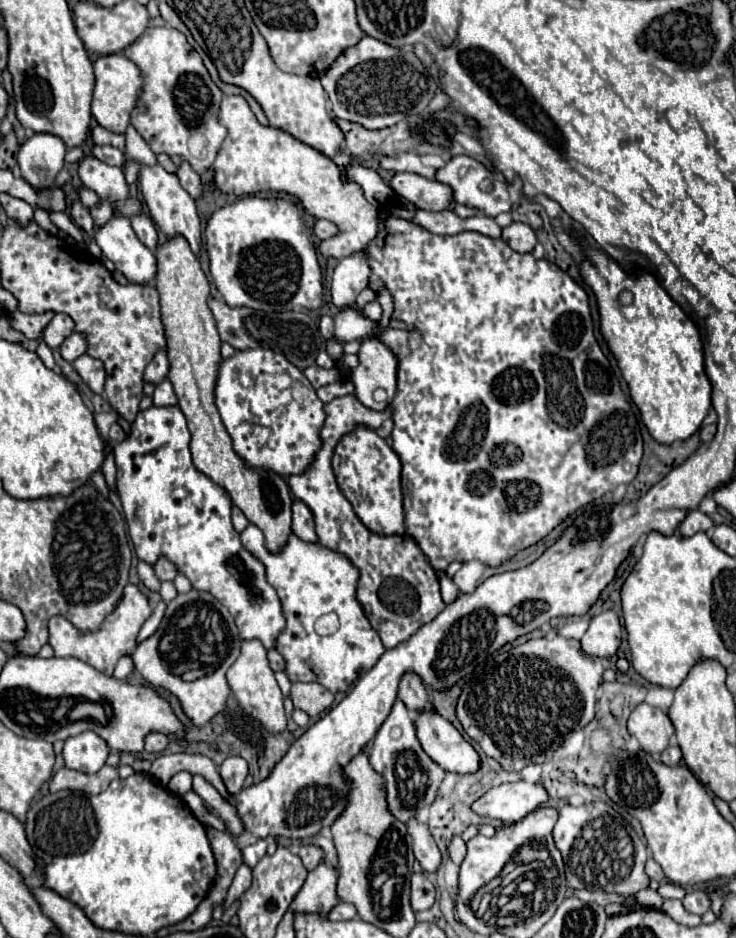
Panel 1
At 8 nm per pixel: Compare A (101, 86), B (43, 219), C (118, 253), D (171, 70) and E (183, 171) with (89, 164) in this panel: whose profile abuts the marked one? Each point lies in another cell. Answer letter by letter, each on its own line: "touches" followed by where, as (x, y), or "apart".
A: apart
B: apart
C: touches (122, 214)
D: apart
E: apart

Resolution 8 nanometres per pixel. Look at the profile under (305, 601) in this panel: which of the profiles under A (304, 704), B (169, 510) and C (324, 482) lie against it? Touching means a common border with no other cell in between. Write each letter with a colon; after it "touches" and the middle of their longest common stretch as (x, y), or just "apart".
A: touches (316, 682)
B: touches (270, 584)
C: touches (355, 591)

